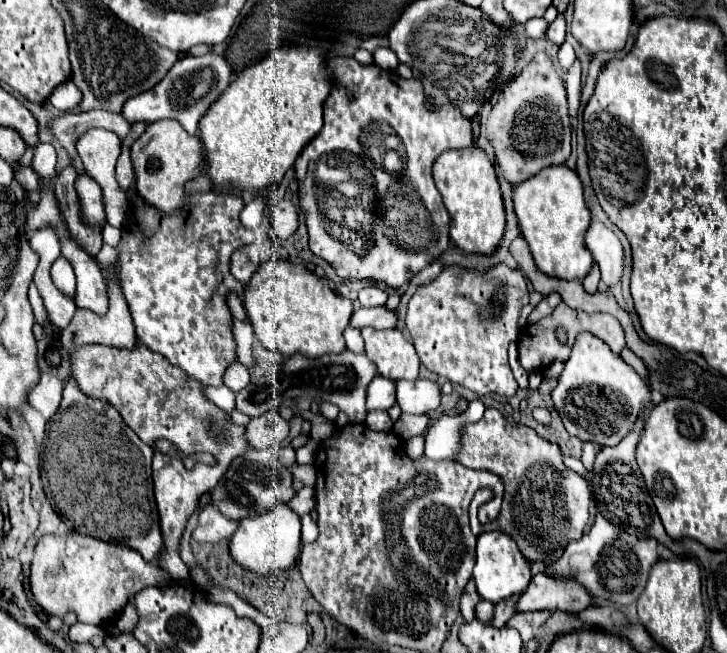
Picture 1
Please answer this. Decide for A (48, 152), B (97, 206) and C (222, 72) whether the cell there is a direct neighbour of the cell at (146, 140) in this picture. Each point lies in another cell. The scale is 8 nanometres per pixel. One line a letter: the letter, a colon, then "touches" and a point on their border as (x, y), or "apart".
A: apart
B: apart
C: touches (178, 122)

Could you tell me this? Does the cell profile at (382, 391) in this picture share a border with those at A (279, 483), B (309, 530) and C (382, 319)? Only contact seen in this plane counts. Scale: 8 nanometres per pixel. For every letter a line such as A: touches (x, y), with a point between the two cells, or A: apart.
A: apart
B: apart
C: apart

